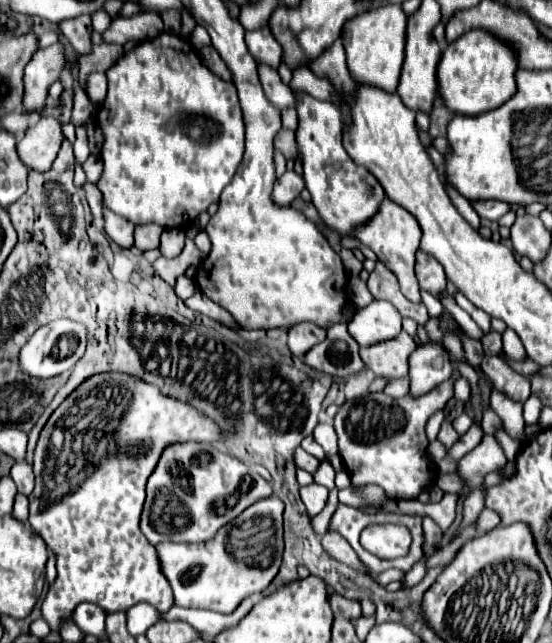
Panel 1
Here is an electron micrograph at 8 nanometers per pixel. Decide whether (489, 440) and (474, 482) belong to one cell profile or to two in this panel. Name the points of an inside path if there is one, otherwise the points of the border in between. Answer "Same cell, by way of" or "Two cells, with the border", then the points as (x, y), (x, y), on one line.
Same cell, by way of (477, 461)

